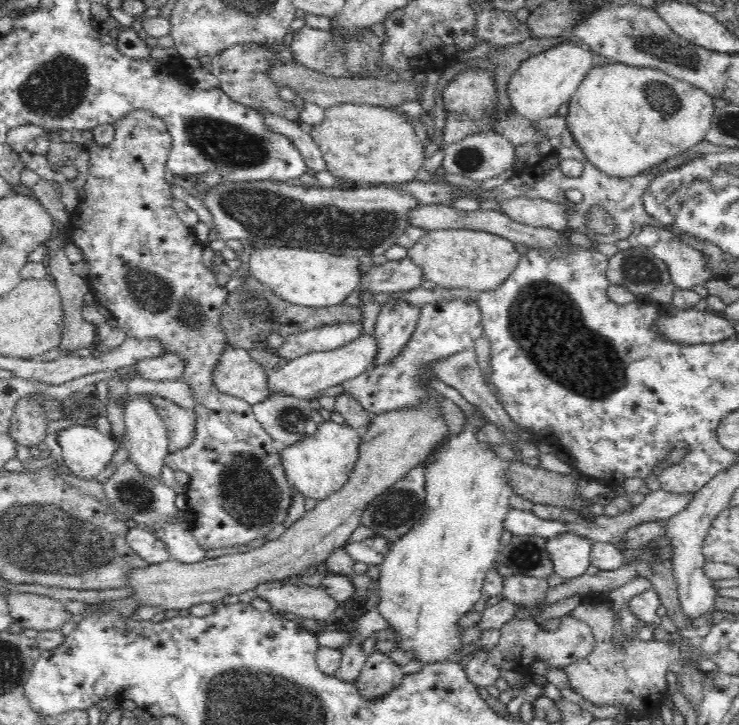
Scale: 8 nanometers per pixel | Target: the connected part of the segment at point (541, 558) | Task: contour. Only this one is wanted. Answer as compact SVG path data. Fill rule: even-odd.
M514 536L501 550L498 560L506 568L510 568L514 575L546 579L554 574L553 564L547 551L547 541L543 538Z

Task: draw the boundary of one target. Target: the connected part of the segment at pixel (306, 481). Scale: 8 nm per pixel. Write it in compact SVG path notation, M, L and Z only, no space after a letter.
M324 421L317 428L315 436L306 438L290 447L280 448L280 454L287 473L287 480L298 495L305 500L320 503L348 483L359 456L361 432L350 425Z

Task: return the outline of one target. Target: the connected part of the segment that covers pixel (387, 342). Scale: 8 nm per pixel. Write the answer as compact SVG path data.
M407 304L384 306L375 324L373 339L376 343L376 354L370 368L396 364L396 358L402 356L402 350L410 344L418 321L419 310L410 308Z

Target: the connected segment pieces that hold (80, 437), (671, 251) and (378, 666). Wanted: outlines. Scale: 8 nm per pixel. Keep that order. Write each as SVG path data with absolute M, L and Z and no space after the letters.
M72 425L62 430L58 443L63 451L60 463L80 482L100 480L117 451L117 444L110 435L86 425Z
M652 226L636 228L627 239L633 249L641 249L636 237L645 228L651 229L658 236L656 245L647 248L645 251L668 263L671 279L676 287L690 289L696 284L704 284L712 278L711 274L702 268L701 254L692 250L692 248L688 248L686 244L680 244L679 239L668 228Z
M375 651L367 657L355 687L360 698L370 704L394 692L404 676L401 667L389 660L387 654Z

